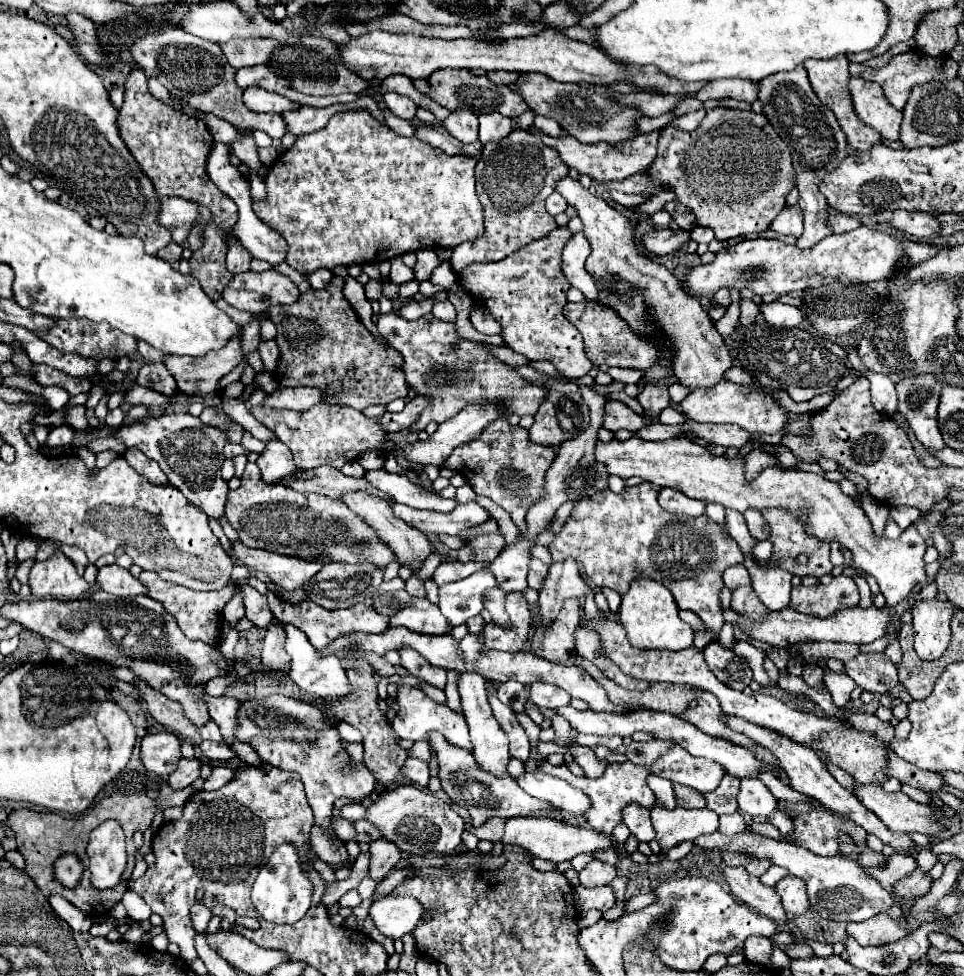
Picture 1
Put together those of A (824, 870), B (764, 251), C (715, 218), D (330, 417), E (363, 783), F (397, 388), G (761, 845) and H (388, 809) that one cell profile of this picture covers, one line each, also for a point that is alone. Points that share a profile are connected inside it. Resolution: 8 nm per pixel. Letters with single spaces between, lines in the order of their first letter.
A G
B
C
D
E
F
H

